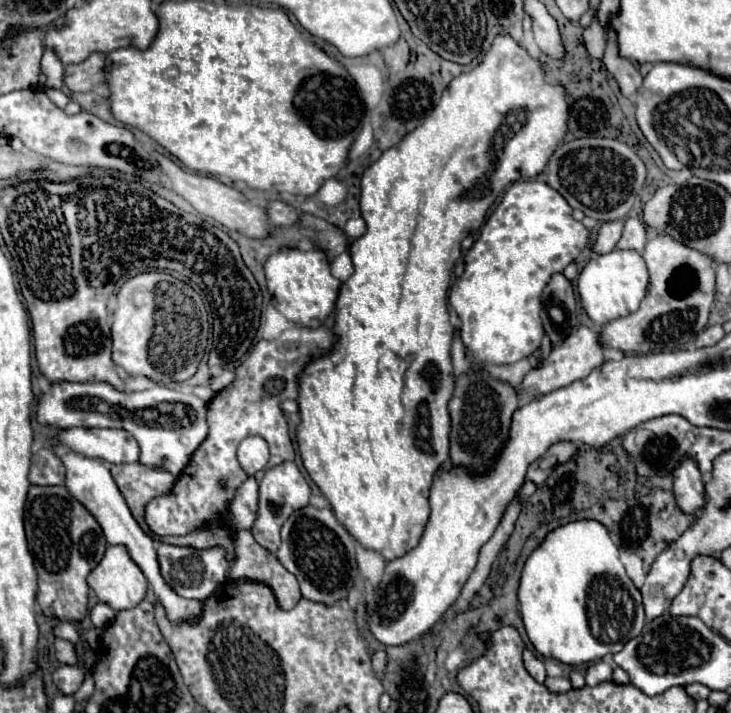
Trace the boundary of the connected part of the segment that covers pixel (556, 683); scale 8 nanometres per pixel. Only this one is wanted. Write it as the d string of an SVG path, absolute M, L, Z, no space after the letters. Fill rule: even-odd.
M545 678L545 686L551 690L551 692L567 692L571 690L571 680L569 678Z

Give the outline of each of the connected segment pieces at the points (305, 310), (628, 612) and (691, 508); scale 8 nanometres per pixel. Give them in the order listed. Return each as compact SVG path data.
M321 248L279 250L273 256L269 256L269 260L265 262L265 274L267 274L267 288L277 300L277 310L287 320L309 326L309 328L317 328L331 316L337 294L339 294L341 280L337 280L331 274L327 256Z
M573 520L543 538L525 560L519 604L535 650L569 666L621 652L645 626L641 592L625 574L607 528L597 520Z
M685 456L673 470L673 494L683 512L695 512L705 502L701 472L691 456Z

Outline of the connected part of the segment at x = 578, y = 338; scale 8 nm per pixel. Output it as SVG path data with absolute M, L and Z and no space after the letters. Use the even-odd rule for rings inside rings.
M581 326L575 334L565 338L559 346L553 346L549 356L543 358L535 368L531 368L529 374L525 374L519 388L521 390L533 388L537 394L547 394L547 392L559 390L563 386L569 386L571 382L575 382L579 378L585 378L599 364L603 364L603 348L597 342L597 332L587 326Z

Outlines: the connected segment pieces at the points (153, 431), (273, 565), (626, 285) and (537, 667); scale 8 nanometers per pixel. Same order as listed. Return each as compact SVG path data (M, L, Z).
M55 382L51 384L49 392L43 392L37 400L37 422L49 424L55 428L71 428L71 426L83 426L83 428L123 428L135 440L139 442L141 456L139 462L145 466L167 470L175 476L183 472L187 462L191 460L197 446L207 436L207 422L205 422L205 408L207 402L193 396L183 394L165 386L153 386L151 390L143 392L119 392L107 382Z
M239 530L239 532L235 532L233 542L235 542L237 558L231 564L231 568L229 568L229 578L231 580L257 580L257 582L267 582L269 588L273 590L279 606L283 610L291 610L301 600L301 590L299 590L297 578L279 564L279 560L275 558L275 554L263 550L263 546L257 544L257 540L251 534L251 530Z
M611 250L609 254L601 254L591 258L585 268L579 274L577 290L581 304L589 318L595 322L595 326L601 326L609 320L627 316L635 312L645 296L647 288L647 266L639 252L635 250Z
M523 650L523 660L525 660L525 668L527 668L527 672L535 678L535 680L539 680L539 682L543 682L543 678L545 678L545 666L543 666L543 662L531 652L531 650Z

